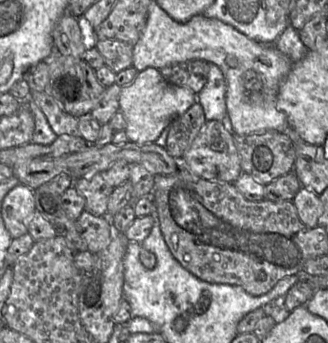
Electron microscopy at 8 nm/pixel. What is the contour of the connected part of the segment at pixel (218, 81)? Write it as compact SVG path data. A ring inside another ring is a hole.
M210 63L207 83L196 95L196 101L203 107L207 121L224 121L226 119L226 91L226 80L221 69Z

